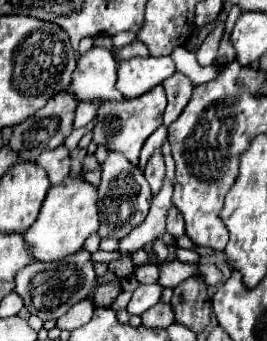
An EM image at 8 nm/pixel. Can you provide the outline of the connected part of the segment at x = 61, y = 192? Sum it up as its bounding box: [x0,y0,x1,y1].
[25,177,99,261]

